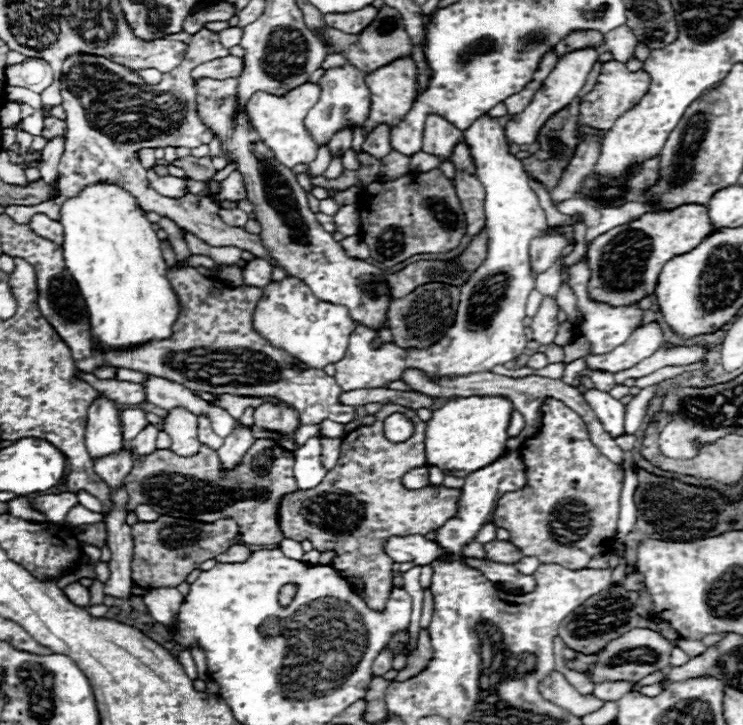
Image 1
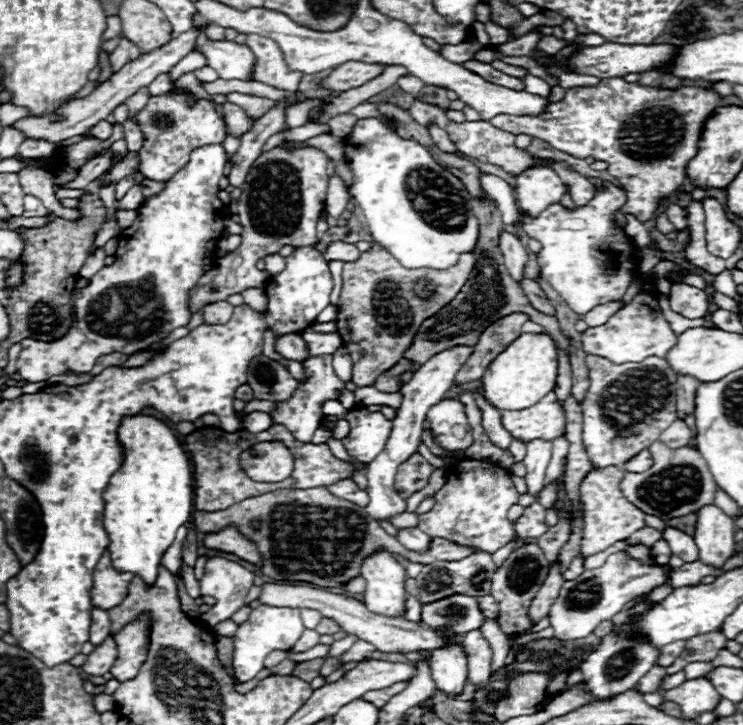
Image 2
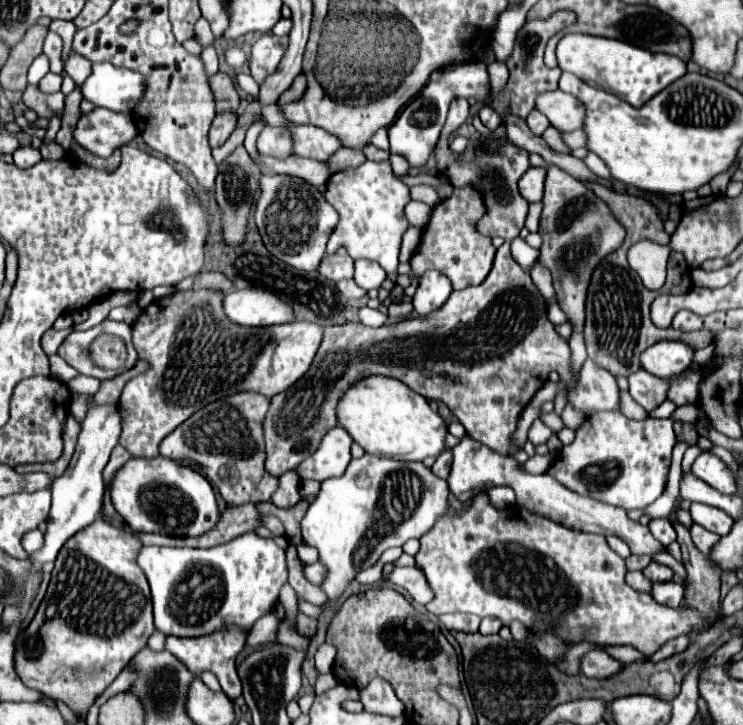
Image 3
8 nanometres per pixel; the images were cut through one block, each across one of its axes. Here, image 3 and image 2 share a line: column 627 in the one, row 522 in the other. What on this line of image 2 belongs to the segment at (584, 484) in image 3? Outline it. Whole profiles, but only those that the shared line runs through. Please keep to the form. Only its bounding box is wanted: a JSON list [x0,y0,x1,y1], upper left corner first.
[418,460,518,554]

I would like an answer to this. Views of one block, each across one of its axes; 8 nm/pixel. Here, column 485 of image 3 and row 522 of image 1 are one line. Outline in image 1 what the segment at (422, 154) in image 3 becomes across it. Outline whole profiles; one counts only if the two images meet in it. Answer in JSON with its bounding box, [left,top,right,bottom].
[64,504,104,526]

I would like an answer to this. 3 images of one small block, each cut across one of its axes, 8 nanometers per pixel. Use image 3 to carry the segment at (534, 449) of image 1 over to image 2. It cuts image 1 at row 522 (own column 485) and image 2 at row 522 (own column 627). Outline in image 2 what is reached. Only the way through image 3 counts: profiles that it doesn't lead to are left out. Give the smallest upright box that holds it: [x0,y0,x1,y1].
[580,468,644,556]

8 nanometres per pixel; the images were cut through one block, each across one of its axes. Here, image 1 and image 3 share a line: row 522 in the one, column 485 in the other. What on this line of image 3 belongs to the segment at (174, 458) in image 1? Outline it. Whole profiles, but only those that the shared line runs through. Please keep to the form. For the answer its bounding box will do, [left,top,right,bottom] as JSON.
[410,186,496,290]

